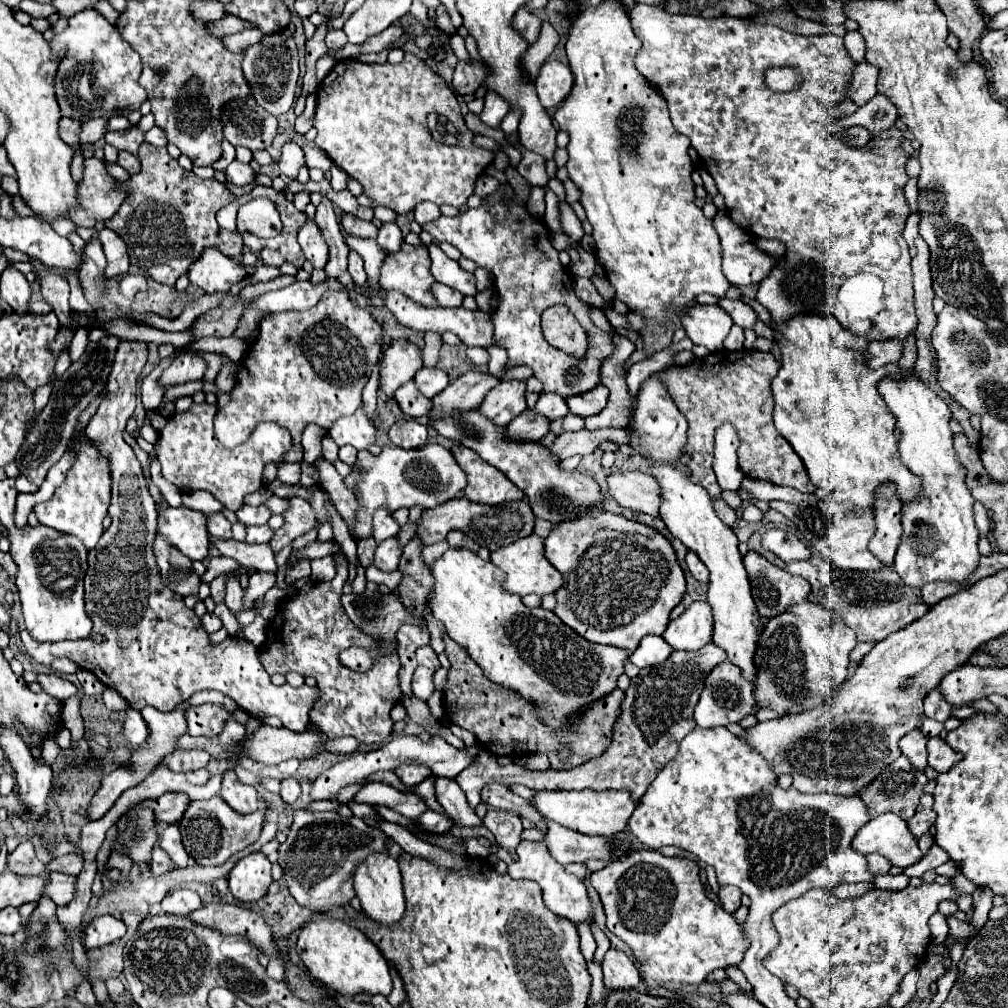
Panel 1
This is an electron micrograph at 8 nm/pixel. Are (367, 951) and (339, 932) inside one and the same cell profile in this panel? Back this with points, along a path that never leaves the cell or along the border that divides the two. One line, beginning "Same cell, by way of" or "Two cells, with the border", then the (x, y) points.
Same cell, by way of (354, 946)

